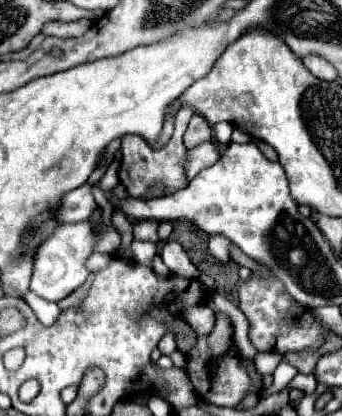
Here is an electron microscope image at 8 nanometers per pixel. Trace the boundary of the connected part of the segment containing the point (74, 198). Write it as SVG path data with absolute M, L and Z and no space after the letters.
M86 183L70 193L66 193L60 201L60 207L56 207L52 213L62 221L62 223L74 223L88 219L94 211L98 209L98 203L92 195L92 185Z

